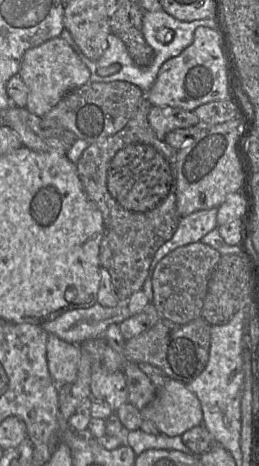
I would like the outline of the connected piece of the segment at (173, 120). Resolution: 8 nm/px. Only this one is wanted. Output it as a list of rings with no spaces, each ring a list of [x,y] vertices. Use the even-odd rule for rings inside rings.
[[[152,106],[148,121],[160,140],[172,130],[200,125],[201,121],[194,111],[188,111],[171,106]]]

